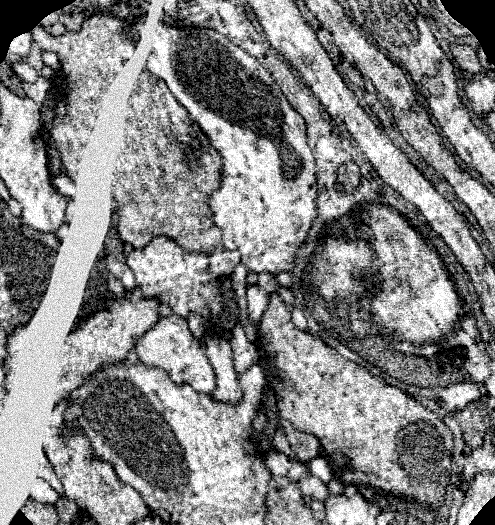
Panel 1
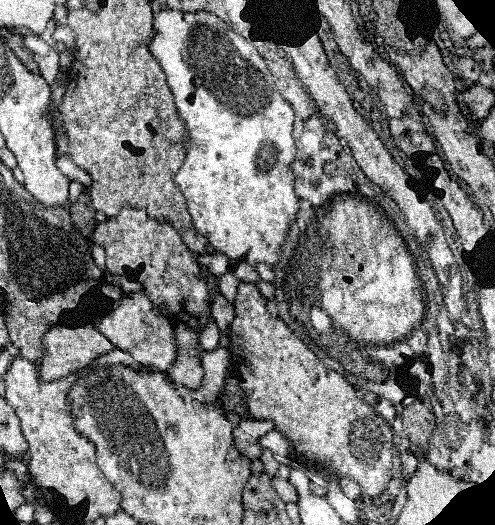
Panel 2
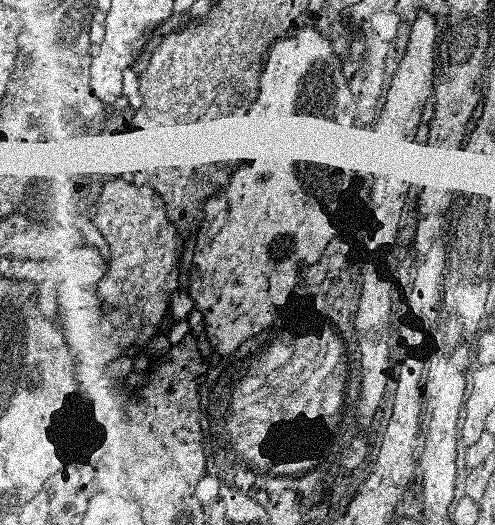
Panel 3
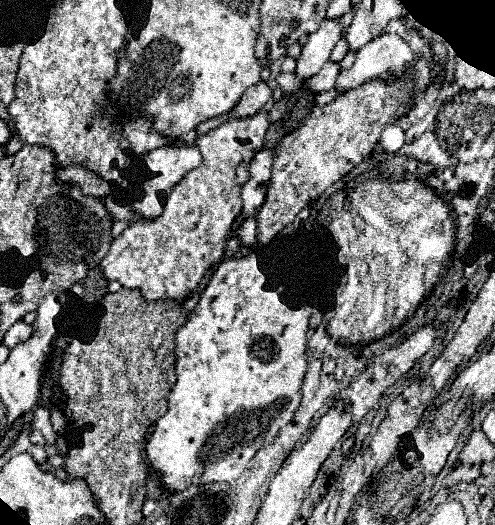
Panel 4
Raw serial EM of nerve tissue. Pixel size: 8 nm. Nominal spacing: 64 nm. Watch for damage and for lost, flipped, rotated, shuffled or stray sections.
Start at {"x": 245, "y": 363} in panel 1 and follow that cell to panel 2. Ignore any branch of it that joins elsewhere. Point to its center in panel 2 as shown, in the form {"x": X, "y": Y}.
{"x": 208, "y": 338}

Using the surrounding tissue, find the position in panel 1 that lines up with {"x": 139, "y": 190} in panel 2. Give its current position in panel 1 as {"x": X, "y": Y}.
{"x": 168, "y": 217}

